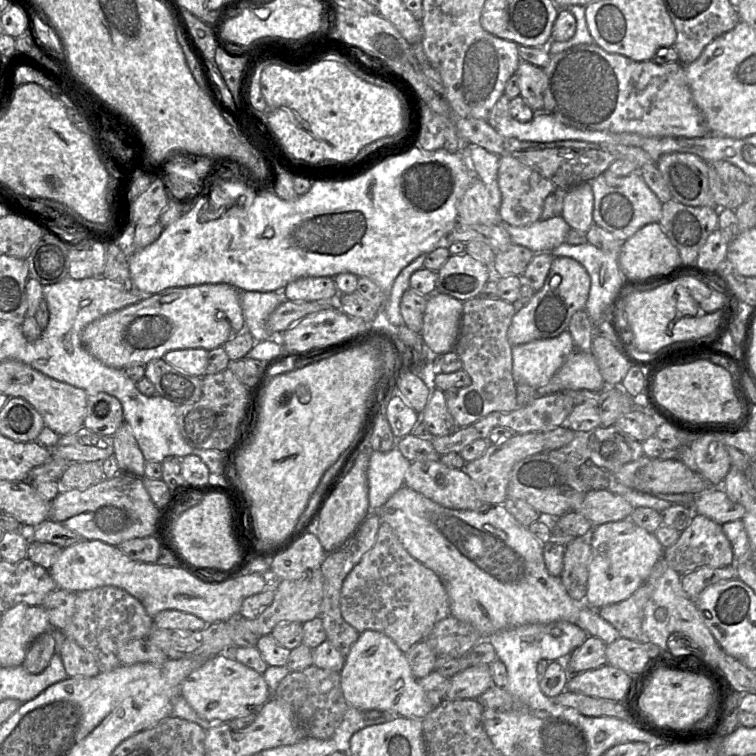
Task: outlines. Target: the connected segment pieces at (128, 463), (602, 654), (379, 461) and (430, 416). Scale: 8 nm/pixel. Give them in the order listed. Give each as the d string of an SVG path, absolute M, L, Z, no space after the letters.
M123 421L113 435L114 454L120 471L144 477L146 460L128 423Z
M599 638L587 639L563 660L570 675L598 668L607 663L606 644Z
M396 447L388 452L372 452L367 470L368 515L378 514L388 499L405 485L405 473L410 465Z
M438 388L430 392L430 398L420 414L420 419L432 437L451 435L459 428L448 411L445 392Z

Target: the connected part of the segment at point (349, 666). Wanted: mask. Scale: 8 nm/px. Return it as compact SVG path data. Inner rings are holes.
M366 630L351 646L340 671L340 688L348 707L361 711L389 711L423 719L434 707L412 673L405 654L385 634Z

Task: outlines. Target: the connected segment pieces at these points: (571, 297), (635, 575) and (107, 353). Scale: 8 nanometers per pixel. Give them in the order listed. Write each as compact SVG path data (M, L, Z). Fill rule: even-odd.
M555 257L543 287L512 318L507 338L511 346L559 336L568 328L574 313L584 310L590 291L586 269L570 257Z
M630 518L594 526L588 537L591 558L586 602L596 610L628 599L647 580L664 553L655 533L636 525Z
M202 284L185 287L170 287L165 290L153 294L142 295L142 299L137 303L126 306L119 310L103 315L89 323L81 332L81 342L85 349L103 364L122 369L130 364L147 364L153 359L163 358L163 356L171 350L186 348L203 348L207 351L223 346L228 340L236 337L246 330L246 322L243 317L240 305L240 291L229 284Z

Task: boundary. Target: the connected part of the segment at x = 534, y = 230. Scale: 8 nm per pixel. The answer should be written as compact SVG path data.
M561 215L548 220L538 220L530 225L517 227L502 222L499 224L510 235L511 242L524 246L534 253L551 252L565 243L571 229Z

